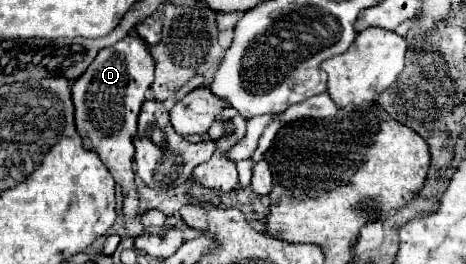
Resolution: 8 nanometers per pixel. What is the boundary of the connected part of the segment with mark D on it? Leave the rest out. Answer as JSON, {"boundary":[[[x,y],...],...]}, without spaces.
{"boundary":[[[128,36],[110,48],[100,50],[88,70],[72,84],[72,100],[76,106],[76,128],[84,140],[84,148],[98,152],[108,166],[114,180],[122,186],[122,214],[126,222],[138,220],[140,196],[134,184],[132,138],[136,136],[136,122],[146,100],[146,90],[154,82],[154,62],[144,38]]]}

